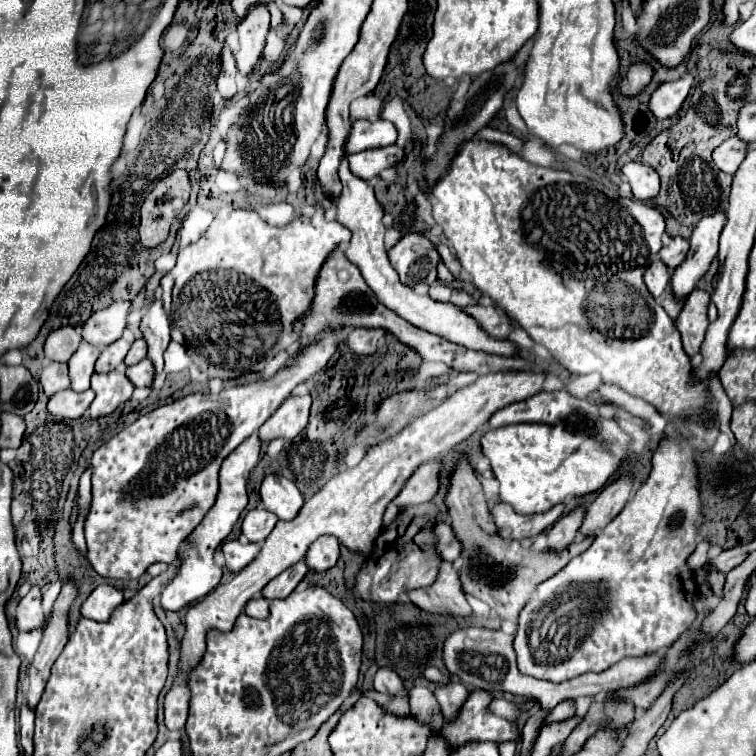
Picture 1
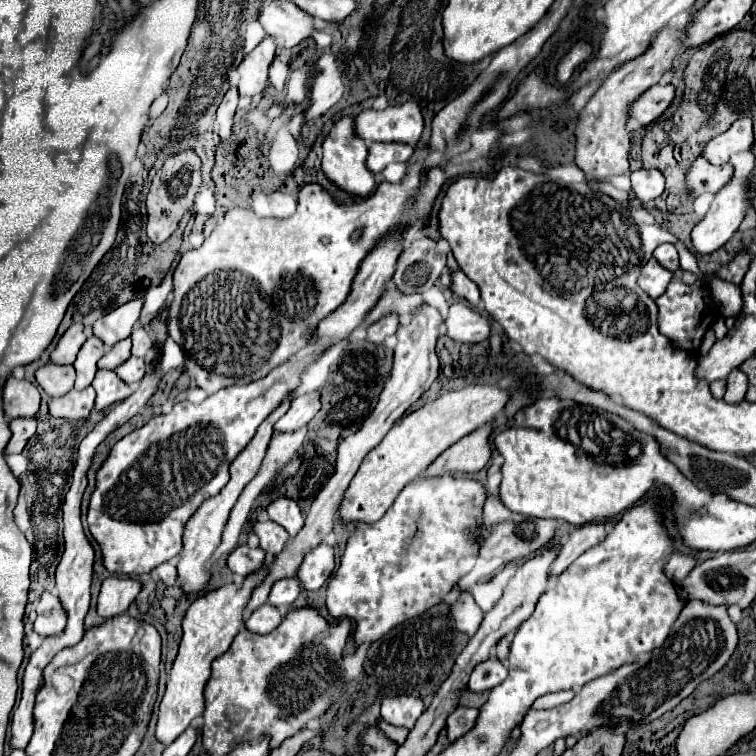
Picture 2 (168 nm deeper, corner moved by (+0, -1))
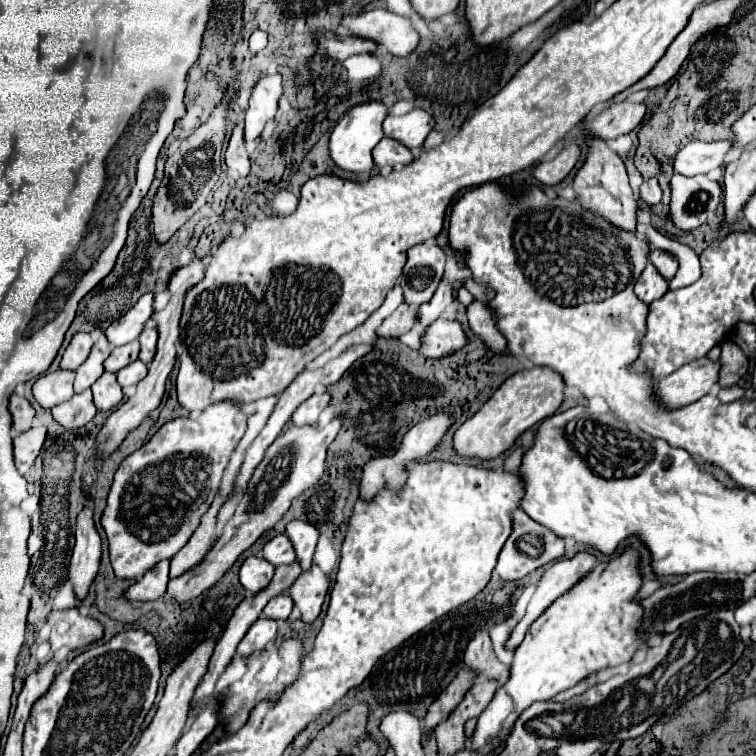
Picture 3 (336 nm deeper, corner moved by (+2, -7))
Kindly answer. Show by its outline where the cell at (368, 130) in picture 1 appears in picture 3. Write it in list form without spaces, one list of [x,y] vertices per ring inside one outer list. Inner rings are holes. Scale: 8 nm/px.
[[[412,110],[404,116],[388,116],[384,120],[384,134],[400,140],[404,146],[408,146],[412,152],[418,152],[426,140],[426,136],[434,130],[436,118],[428,114],[426,110]]]

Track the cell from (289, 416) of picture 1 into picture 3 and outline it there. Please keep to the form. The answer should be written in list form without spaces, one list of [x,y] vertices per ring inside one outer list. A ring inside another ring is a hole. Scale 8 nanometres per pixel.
[[[316,392],[312,394],[306,402],[302,402],[296,412],[292,414],[292,422],[296,426],[306,426],[306,424],[314,424],[320,416],[320,412],[328,406],[330,402],[330,394],[328,392]]]

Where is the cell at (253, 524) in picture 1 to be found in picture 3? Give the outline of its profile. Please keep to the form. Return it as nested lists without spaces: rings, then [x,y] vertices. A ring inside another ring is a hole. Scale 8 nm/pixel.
[[[286,534],[274,536],[262,550],[262,556],[272,564],[272,566],[290,566],[296,560],[292,542],[288,540]]]

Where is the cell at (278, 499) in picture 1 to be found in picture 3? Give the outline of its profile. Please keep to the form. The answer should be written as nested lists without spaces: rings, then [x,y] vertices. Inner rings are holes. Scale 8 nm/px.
[[[292,520],[286,526],[286,534],[294,544],[294,550],[296,550],[296,556],[300,560],[302,572],[310,570],[312,568],[312,556],[314,556],[318,536],[320,536],[318,528],[308,524],[308,522],[302,522],[302,520]]]

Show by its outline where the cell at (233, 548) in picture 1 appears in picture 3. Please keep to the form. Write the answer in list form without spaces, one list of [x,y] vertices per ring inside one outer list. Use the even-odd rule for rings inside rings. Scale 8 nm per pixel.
[[[260,556],[246,558],[240,568],[240,582],[252,594],[262,592],[270,584],[272,576],[274,576],[274,566],[270,566],[270,562],[266,562]]]

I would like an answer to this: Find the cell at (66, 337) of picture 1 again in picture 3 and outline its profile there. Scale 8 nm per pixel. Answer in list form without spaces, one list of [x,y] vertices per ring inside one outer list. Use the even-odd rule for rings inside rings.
[[[84,332],[76,334],[72,338],[72,342],[68,344],[64,356],[62,356],[60,368],[64,368],[64,370],[76,370],[80,364],[86,362],[92,346],[94,346],[94,340],[90,338],[90,334],[84,334]]]

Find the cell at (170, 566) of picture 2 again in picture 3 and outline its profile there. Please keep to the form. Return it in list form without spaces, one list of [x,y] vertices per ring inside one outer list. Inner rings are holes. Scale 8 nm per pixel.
[[[222,496],[214,498],[210,510],[204,514],[202,524],[198,526],[198,530],[192,534],[190,542],[172,558],[172,566],[170,566],[170,578],[178,578],[182,576],[186,570],[192,570],[194,566],[198,566],[198,562],[202,562],[202,558],[210,552],[210,546],[214,544],[216,538],[216,524],[218,524],[218,512],[222,508],[226,500]]]

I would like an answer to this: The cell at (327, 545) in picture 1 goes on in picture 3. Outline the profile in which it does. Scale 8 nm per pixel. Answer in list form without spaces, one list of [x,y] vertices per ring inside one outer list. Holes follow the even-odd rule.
[[[314,564],[312,570],[302,572],[298,576],[298,580],[294,580],[294,584],[290,586],[288,594],[294,600],[294,604],[300,610],[300,618],[304,624],[312,624],[320,612],[322,612],[322,604],[326,600],[328,594],[328,578],[320,572],[320,568]]]

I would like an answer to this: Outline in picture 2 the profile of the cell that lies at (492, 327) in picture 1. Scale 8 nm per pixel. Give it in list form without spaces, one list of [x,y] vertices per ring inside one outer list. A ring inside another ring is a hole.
[[[466,304],[450,306],[446,326],[448,326],[448,336],[452,340],[466,342],[466,344],[484,342],[490,336],[488,318],[482,312],[478,312],[476,308],[470,308]]]

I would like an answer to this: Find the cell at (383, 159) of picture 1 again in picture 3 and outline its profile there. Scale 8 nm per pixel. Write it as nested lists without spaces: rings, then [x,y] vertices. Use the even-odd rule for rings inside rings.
[[[382,138],[382,142],[374,148],[374,162],[384,168],[384,166],[396,166],[396,164],[410,164],[414,160],[414,154],[410,148],[402,146],[394,138]]]

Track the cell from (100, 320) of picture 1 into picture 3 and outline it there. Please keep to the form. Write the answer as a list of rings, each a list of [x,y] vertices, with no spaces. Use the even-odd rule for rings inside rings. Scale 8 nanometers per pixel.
[[[144,294],[120,320],[116,320],[108,330],[106,336],[110,340],[112,346],[122,346],[128,342],[134,342],[142,330],[144,324],[150,320],[152,316],[152,302],[154,302],[154,294]]]

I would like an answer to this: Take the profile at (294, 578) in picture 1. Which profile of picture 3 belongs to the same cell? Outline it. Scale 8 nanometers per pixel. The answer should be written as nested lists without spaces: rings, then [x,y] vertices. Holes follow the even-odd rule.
[[[278,594],[278,596],[274,596],[274,598],[268,602],[268,606],[264,608],[262,614],[264,614],[266,618],[272,618],[272,620],[284,620],[284,618],[290,616],[292,608],[294,608],[292,598],[290,598],[288,594]]]

